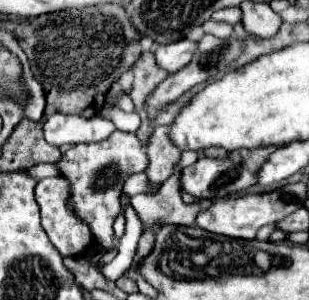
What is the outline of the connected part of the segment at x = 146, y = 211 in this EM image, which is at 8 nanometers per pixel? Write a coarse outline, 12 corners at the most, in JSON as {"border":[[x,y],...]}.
{"border":[[183,152],[177,172],[155,194],[137,194],[131,206],[143,228],[195,224],[211,200],[185,204],[179,172],[197,160]]}

